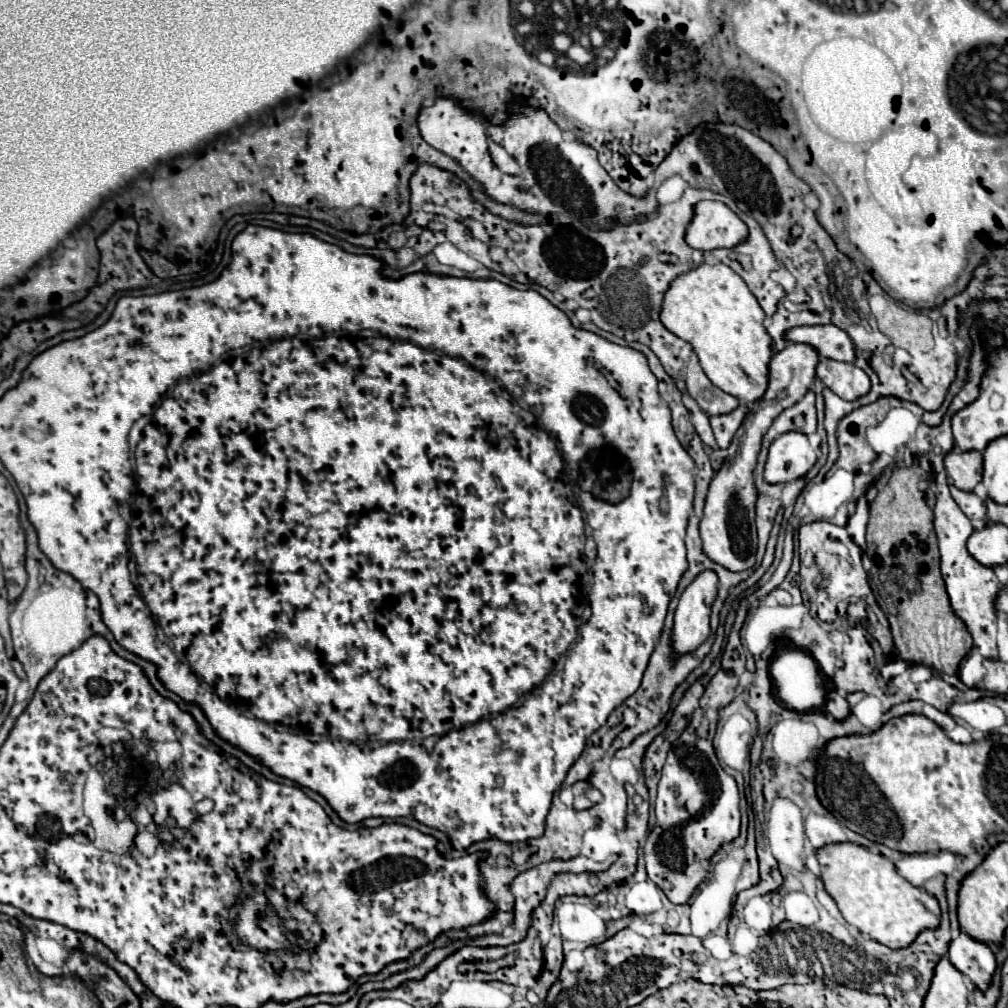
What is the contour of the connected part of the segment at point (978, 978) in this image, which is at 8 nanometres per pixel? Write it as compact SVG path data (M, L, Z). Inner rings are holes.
M960 932L960 936L950 942L948 960L956 970L968 976L978 990L988 990L996 972L996 958L988 944L978 944L976 940L970 940L966 932Z

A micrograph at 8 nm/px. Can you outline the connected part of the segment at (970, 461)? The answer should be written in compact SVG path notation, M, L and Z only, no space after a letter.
M950 452L944 466L952 484L964 492L972 492L982 480L982 454L980 452Z

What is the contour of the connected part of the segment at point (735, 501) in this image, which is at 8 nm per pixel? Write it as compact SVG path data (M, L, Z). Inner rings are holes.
M790 342L782 352L776 352L770 362L770 384L766 394L752 404L752 408L746 414L746 420L742 422L742 428L736 432L728 456L722 464L722 468L714 474L706 506L704 506L704 518L700 520L700 536L702 536L702 552L716 564L728 568L730 572L742 572L754 566L756 560L756 488L752 472L756 468L756 456L760 450L762 436L766 434L766 428L774 422L774 418L800 402L806 392L812 388L816 378L816 364L820 360L820 354L810 344Z

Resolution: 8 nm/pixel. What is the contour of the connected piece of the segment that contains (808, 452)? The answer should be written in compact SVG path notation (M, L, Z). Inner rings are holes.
M786 432L772 442L768 452L764 480L768 484L784 484L806 476L806 472L816 462L816 452L812 450L808 436L800 432Z

